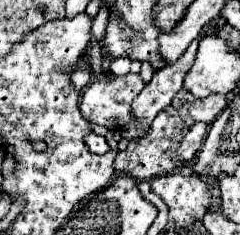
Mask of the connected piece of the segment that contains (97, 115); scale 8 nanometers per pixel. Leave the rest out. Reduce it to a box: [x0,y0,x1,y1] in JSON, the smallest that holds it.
[79,71,147,129]

